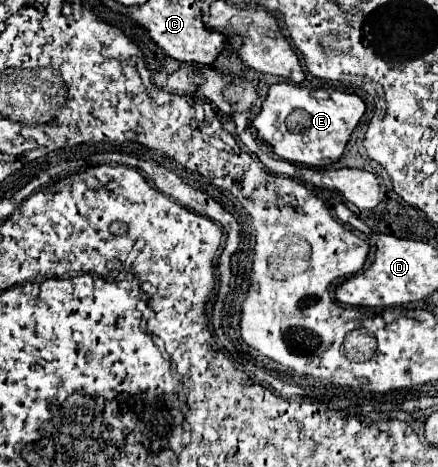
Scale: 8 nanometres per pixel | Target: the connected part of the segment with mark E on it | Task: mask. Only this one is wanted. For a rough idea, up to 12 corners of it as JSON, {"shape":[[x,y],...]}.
{"shape":[[287,81],[253,119],[277,157],[341,159],[365,113],[355,93],[317,99]]}

